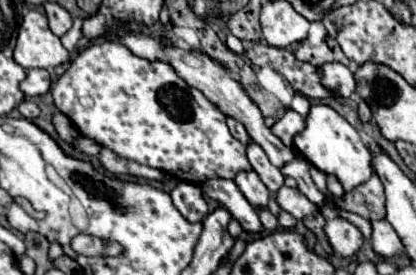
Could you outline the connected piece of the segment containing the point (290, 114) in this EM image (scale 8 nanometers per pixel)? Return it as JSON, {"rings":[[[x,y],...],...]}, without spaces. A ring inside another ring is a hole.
{"rings":[[[287,109],[285,117],[279,119],[279,121],[271,127],[271,131],[273,131],[287,147],[291,147],[291,149],[295,151],[293,139],[295,139],[295,135],[297,135],[299,131],[303,131],[303,127],[305,127],[305,119],[303,119],[299,113]]]}

